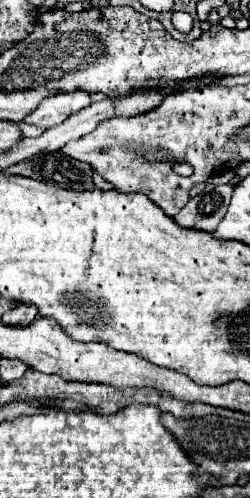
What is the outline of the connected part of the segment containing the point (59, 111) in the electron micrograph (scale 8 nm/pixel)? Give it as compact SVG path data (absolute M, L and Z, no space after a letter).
M70 92L70 94L52 94L38 104L38 108L24 118L26 124L34 124L40 128L52 128L62 124L70 114L80 108L92 104L90 94L86 92Z

